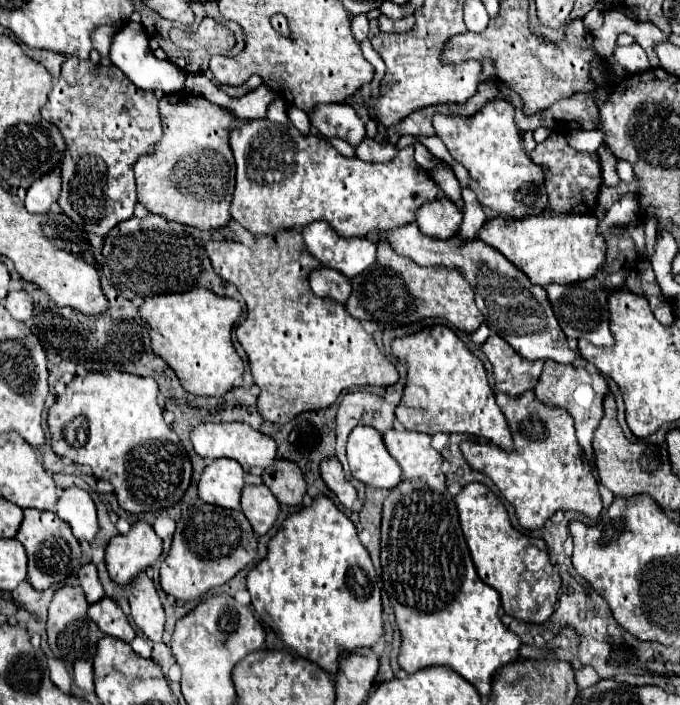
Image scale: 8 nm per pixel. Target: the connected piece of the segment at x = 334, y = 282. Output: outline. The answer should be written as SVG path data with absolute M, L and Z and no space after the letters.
M324 265L312 271L312 275L308 277L308 283L316 295L332 297L334 301L340 301L340 303L344 303L350 295L350 281L342 277L336 269L328 269Z

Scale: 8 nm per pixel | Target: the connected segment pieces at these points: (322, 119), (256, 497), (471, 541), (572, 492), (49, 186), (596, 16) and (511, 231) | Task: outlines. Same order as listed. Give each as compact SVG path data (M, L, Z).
M318 105L314 115L310 115L310 121L322 135L340 137L350 145L358 145L366 135L364 123L350 105Z
M246 485L242 491L242 511L250 519L256 535L266 535L280 513L280 505L270 489L262 485Z
M470 483L466 487L462 487L462 491L456 495L456 509L460 513L460 525L462 525L462 533L466 537L466 543L470 547L478 577L494 587L500 593L502 599L502 607L510 617L516 617L520 621L526 623L546 623L554 611L554 603L558 599L558 591L560 591L560 575L554 571L554 565L550 563L548 557L548 547L542 539L528 539L524 535L520 535L508 521L508 513L506 507L500 503L500 499L482 483Z
M526 391L518 397L496 393L496 401L512 433L518 435L518 451L524 453L506 453L490 443L464 441L460 449L470 467L494 481L504 499L516 509L516 517L524 529L540 529L556 511L578 511L588 519L596 519L602 511L598 483L576 441L570 413L566 413L566 409L548 409L534 397L534 391Z
M56 173L44 175L26 193L26 209L34 215L48 213L50 207L58 201L60 197L60 177Z
M592 9L582 19L584 26L588 32L599 30L604 23L604 13L597 9Z
M526 215L524 219L496 217L488 221L478 239L498 249L508 261L522 269L534 285L546 287L550 283L586 281L606 263L606 241L598 233L598 219L594 215Z

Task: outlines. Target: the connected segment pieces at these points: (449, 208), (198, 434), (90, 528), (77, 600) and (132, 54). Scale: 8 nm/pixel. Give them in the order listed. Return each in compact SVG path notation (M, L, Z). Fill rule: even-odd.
M436 199L426 203L416 213L418 229L434 239L448 239L452 237L462 223L462 213L450 199Z
M204 423L204 425L198 425L192 429L190 439L192 439L196 453L202 459L206 459L206 461L214 461L220 457L234 459L244 467L246 473L254 473L254 475L262 475L276 459L274 439L252 429L246 423Z
M70 487L66 491L60 491L56 515L72 527L74 537L82 545L88 545L98 533L96 505L94 505L92 497L88 495L88 491L84 491L84 489Z
M80 587L58 589L52 603L50 603L50 609L48 609L46 631L48 631L50 649L52 649L54 657L64 661L68 667L72 667L74 661L78 661L78 659L90 659L94 655L96 643L104 637L100 633L100 629L96 627L96 623L88 619L86 609L88 609L88 603L86 603L86 597Z
M128 23L126 27L122 27L114 35L112 47L110 47L110 59L138 89L146 89L146 91L158 91L160 89L164 95L178 93L184 89L186 73L180 67L172 65L170 61L158 61L152 55L150 45L148 45L148 35L140 23Z

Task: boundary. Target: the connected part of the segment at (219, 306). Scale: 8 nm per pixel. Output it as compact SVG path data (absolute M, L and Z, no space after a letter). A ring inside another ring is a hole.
M202 287L186 293L150 297L140 307L140 317L150 325L154 353L170 365L188 393L206 397L222 397L242 379L244 361L230 341L232 327L240 315L242 307L236 299L218 297Z

